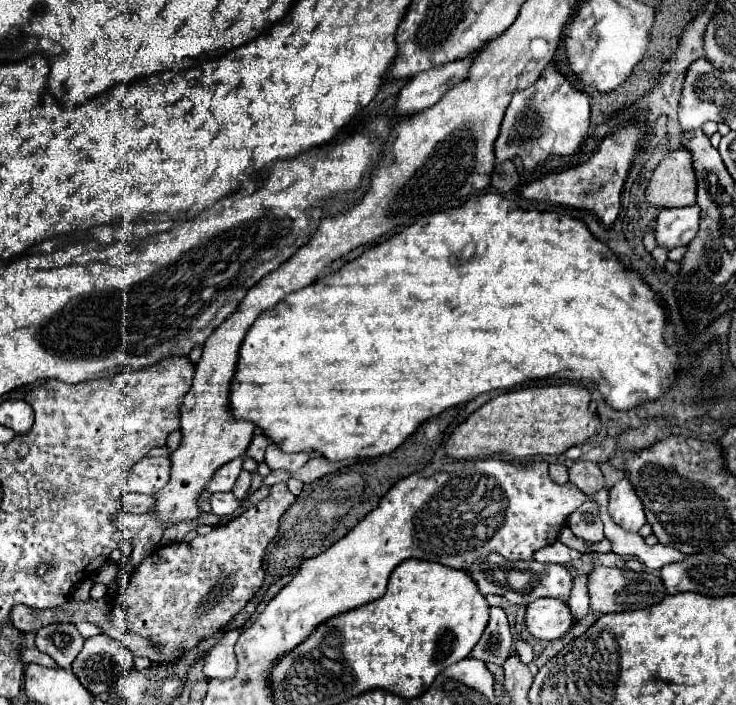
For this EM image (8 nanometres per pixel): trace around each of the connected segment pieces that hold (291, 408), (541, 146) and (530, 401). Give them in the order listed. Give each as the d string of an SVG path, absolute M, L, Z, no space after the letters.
M490 192L472 196L458 208L434 213L424 224L416 222L404 228L326 278L288 294L280 300L280 304L276 304L276 308L262 312L240 344L228 406L236 420L252 422L284 452L318 452L328 460L372 458L398 448L422 422L442 414L446 408L468 402L488 390L512 388L534 378L564 376L568 380L596 382L600 386L600 394L614 410L632 410L644 402L660 398L672 384L678 364L678 356L672 350L678 346L676 340L673 326L664 314L658 296L640 280L638 274L626 270L604 242L594 238L582 220L558 212L540 212L536 208L524 210L504 196Z
M550 64L542 72L538 82L534 82L530 88L520 90L512 96L512 102L510 102L504 122L502 122L500 136L496 140L496 162L512 160L514 156L518 156L518 158L522 158L526 170L534 170L536 164L544 162L552 154L554 156L572 156L578 152L582 140L586 138L588 126L590 126L590 98L584 92L574 90L570 86L570 82L556 70L556 66Z
M582 384L532 386L500 394L460 424L446 442L452 458L468 460L508 452L518 458L536 454L562 454L600 432L600 418L590 412L590 390Z

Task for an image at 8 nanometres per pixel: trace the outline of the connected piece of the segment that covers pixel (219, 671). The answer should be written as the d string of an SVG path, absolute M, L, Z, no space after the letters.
M240 629L228 630L223 636L214 638L212 648L202 656L202 672L206 678L232 678L236 672L234 646Z

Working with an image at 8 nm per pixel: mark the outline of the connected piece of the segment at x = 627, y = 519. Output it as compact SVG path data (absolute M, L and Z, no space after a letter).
M622 478L620 482L616 482L612 486L608 510L616 524L620 524L632 532L638 532L646 524L644 508L642 508L640 498L636 496L636 490L632 488L632 482L628 478Z

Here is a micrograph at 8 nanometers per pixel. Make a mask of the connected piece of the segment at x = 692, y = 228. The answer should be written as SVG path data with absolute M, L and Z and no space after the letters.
M684 206L684 208L662 208L656 222L656 244L672 250L678 246L688 246L696 236L700 226L700 208Z

